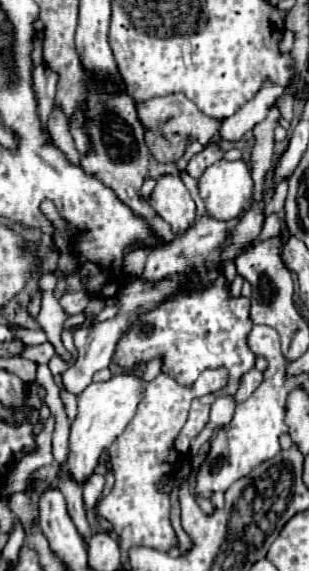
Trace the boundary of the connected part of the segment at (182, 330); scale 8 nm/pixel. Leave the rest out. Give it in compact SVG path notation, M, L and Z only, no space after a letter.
M220 274L220 278L204 292L196 292L196 290L178 292L172 300L140 316L134 322L132 330L126 336L122 336L122 340L118 342L114 358L120 366L124 366L126 370L132 370L138 362L148 362L156 356L162 356L162 362L164 362L162 372L166 372L178 384L184 384L184 386L192 386L196 378L208 368L228 370L228 384L222 390L192 400L188 422L184 424L180 436L174 442L174 448L182 454L188 452L190 442L206 426L210 404L218 396L236 394L240 378L254 366L254 352L250 350L250 346L246 346L246 334L250 334L252 330L248 312L250 312L250 300L230 298L224 286L224 274Z

